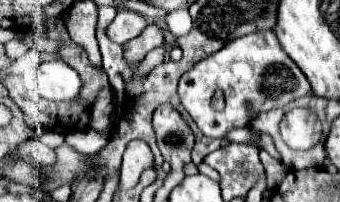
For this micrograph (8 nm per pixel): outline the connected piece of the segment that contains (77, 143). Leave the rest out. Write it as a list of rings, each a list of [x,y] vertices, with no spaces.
[[[88,128],[84,132],[74,132],[72,136],[66,136],[66,142],[74,150],[78,150],[82,154],[88,154],[88,156],[98,154],[98,150],[102,150],[108,144],[108,140],[110,140],[108,132],[96,132],[92,128]]]

